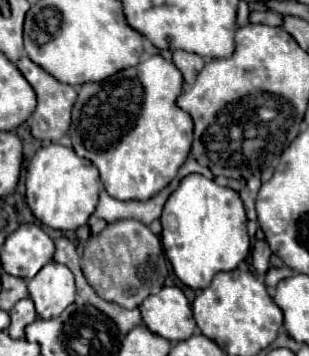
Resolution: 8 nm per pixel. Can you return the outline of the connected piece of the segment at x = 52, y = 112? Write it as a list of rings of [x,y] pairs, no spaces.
[[[26,55],[16,61],[16,67],[20,69],[20,73],[26,77],[26,81],[32,85],[32,89],[38,95],[38,105],[36,105],[36,111],[32,115],[32,119],[36,123],[34,137],[36,139],[48,139],[48,141],[58,141],[70,127],[70,111],[72,111],[72,105],[76,101],[76,89],[72,85],[64,85],[58,79],[50,77],[50,73],[46,73],[42,67],[34,65],[34,61],[30,61]]]

